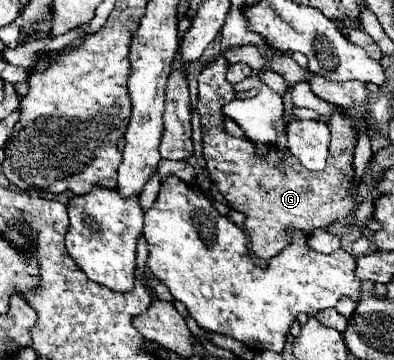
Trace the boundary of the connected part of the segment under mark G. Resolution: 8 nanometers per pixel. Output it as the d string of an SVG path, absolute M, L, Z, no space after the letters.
M216 59L197 77L199 94L196 113L202 127L202 151L208 173L226 197L228 205L246 215L244 229L254 255L268 261L288 243L284 229L296 227L304 233L312 233L318 227L332 225L336 219L342 219L352 211L352 155L356 145L354 123L346 115L334 115L330 119L330 133L334 135L334 141L330 143L328 165L318 173L310 173L288 151L278 151L274 145L234 139L220 129L224 101L234 99L234 89L224 77L226 67L226 59Z

